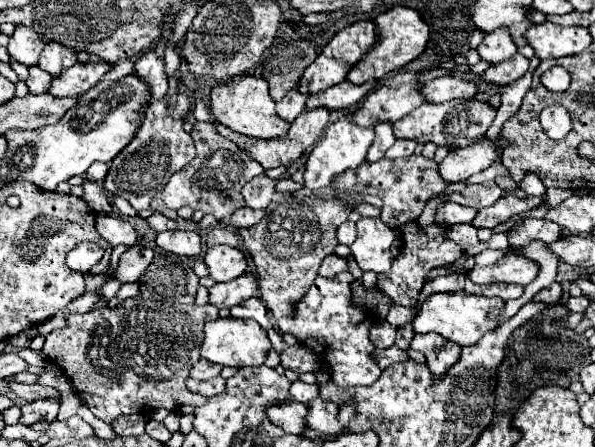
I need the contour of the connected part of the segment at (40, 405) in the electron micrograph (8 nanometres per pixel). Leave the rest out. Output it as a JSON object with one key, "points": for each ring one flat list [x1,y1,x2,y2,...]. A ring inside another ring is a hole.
{"points":[[38,399,32,403,22,405,22,417,20,423,22,425,36,425,36,423,52,423,58,415,58,401,54,399]]}

